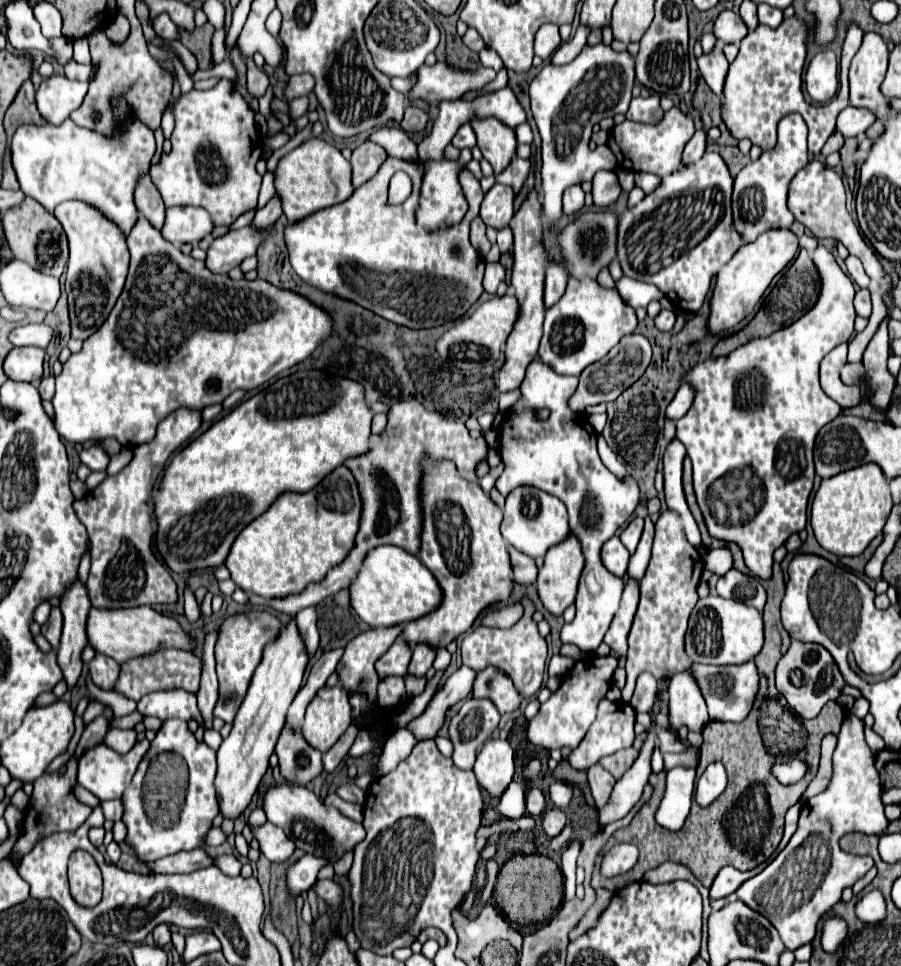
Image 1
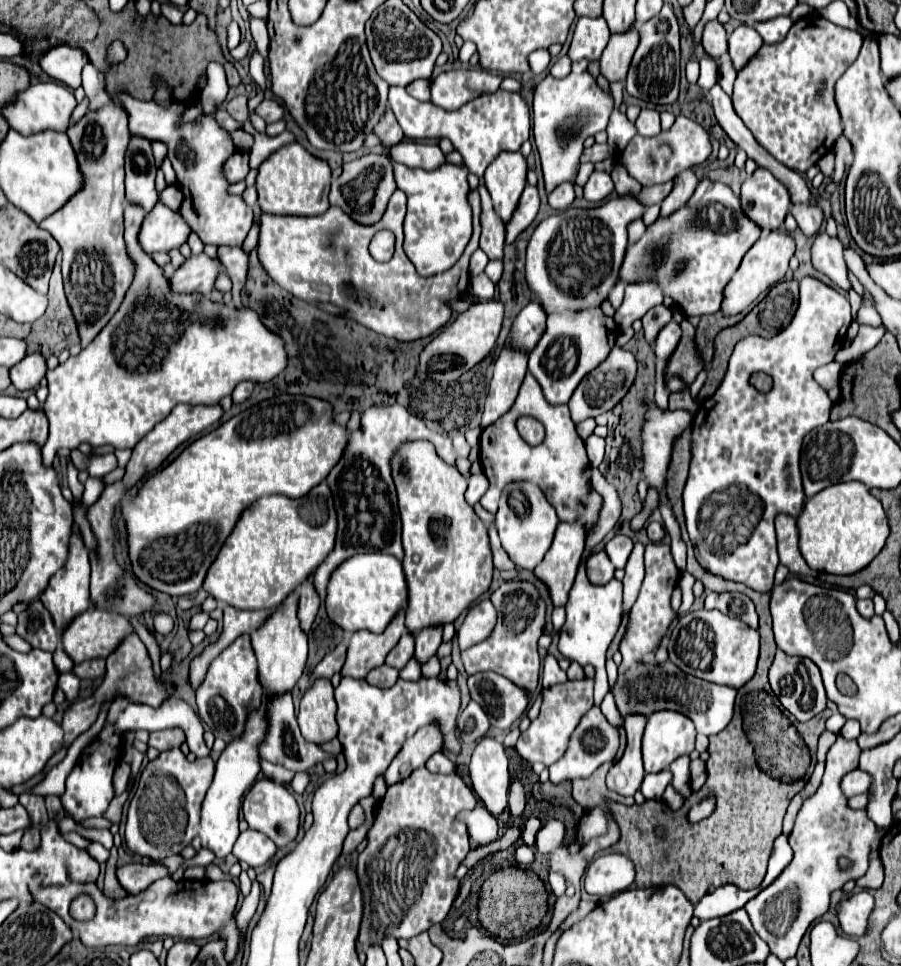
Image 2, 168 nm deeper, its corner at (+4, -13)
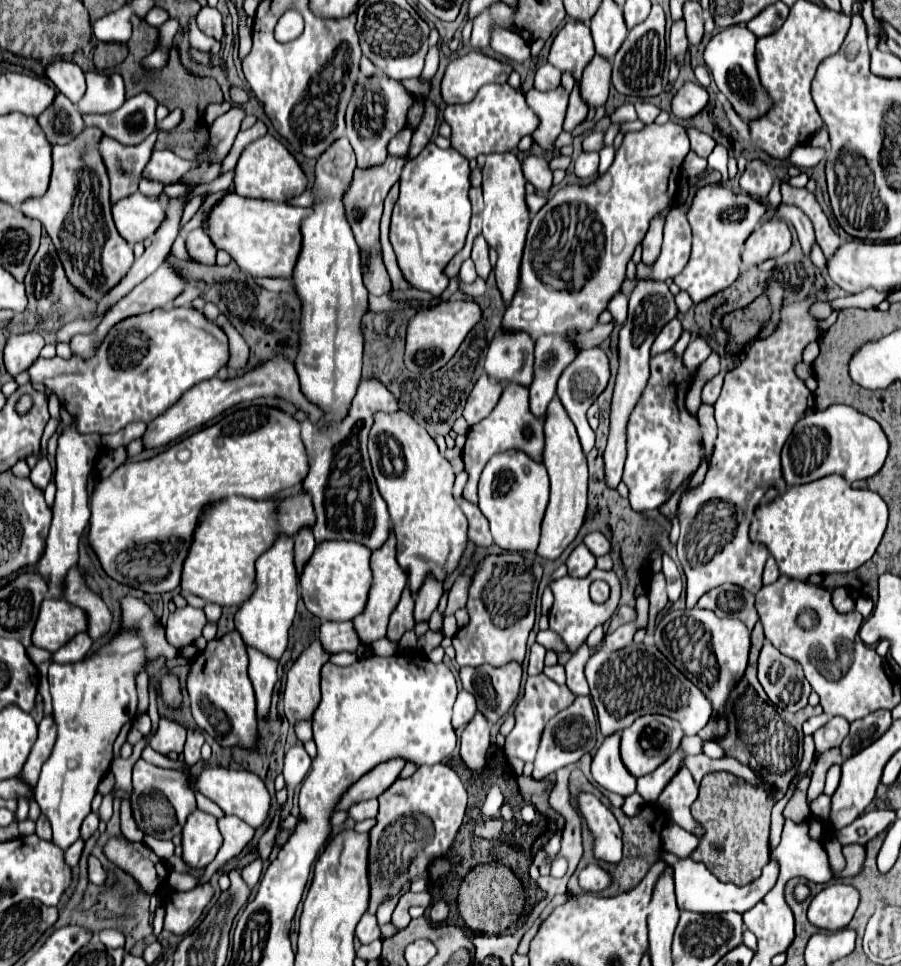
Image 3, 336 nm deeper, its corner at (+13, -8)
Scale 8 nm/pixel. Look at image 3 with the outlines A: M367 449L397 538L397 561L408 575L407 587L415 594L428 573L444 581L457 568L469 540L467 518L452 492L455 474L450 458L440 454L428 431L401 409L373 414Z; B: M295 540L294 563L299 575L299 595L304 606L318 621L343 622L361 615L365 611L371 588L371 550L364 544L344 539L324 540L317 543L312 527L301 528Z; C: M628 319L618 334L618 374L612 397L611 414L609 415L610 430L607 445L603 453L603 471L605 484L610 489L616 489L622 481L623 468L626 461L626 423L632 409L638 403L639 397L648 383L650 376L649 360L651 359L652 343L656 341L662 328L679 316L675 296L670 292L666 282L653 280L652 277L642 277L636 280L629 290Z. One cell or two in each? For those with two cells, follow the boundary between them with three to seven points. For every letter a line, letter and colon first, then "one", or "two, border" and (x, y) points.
A: one
B: two, border (317, 543), (301, 572), (298, 574)
C: one

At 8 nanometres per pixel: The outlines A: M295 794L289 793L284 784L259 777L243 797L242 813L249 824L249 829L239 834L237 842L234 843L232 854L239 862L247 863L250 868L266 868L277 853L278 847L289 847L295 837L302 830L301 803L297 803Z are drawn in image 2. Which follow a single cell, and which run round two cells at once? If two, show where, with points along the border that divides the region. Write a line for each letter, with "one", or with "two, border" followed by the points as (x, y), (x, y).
A: two, border (249, 828), (262, 832), (274, 842), (277, 848)

